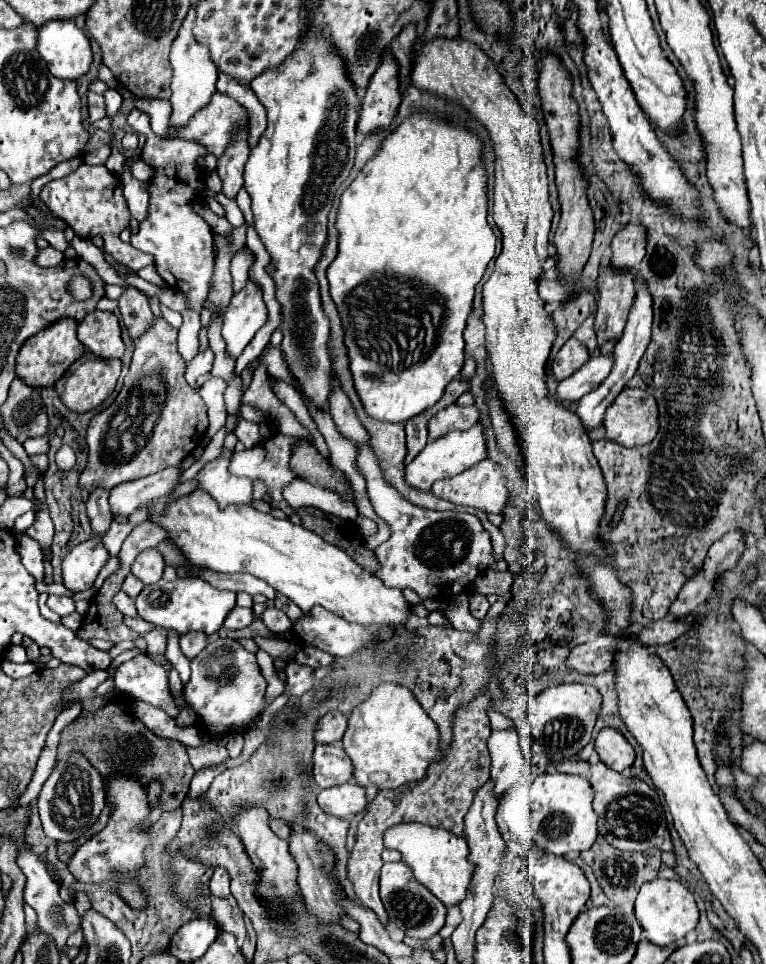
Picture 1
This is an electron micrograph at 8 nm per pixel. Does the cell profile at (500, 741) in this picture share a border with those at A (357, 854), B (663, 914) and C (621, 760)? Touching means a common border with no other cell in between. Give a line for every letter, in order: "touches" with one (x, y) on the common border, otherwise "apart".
A: touches (489, 755)
B: apart
C: apart

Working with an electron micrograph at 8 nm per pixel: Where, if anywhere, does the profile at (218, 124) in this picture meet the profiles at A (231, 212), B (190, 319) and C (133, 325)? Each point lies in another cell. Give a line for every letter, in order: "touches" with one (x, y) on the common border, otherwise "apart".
A: apart
B: touches (191, 139)
C: apart

